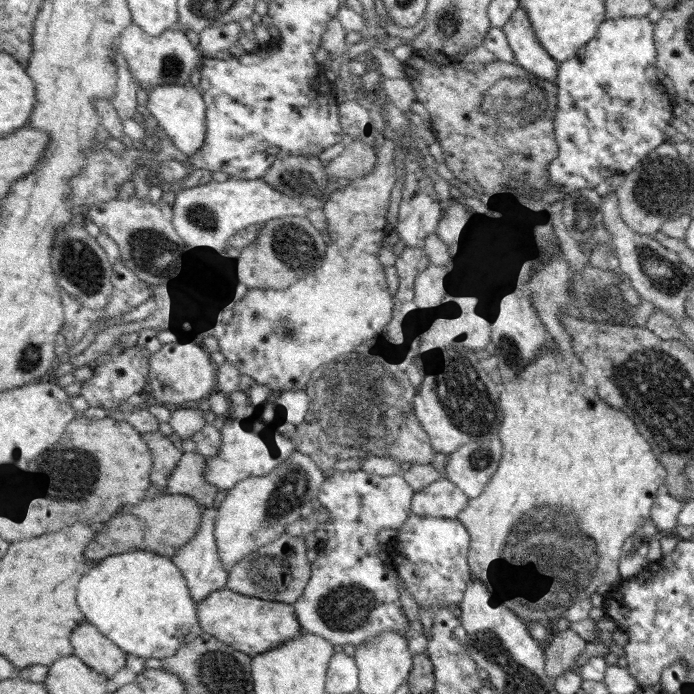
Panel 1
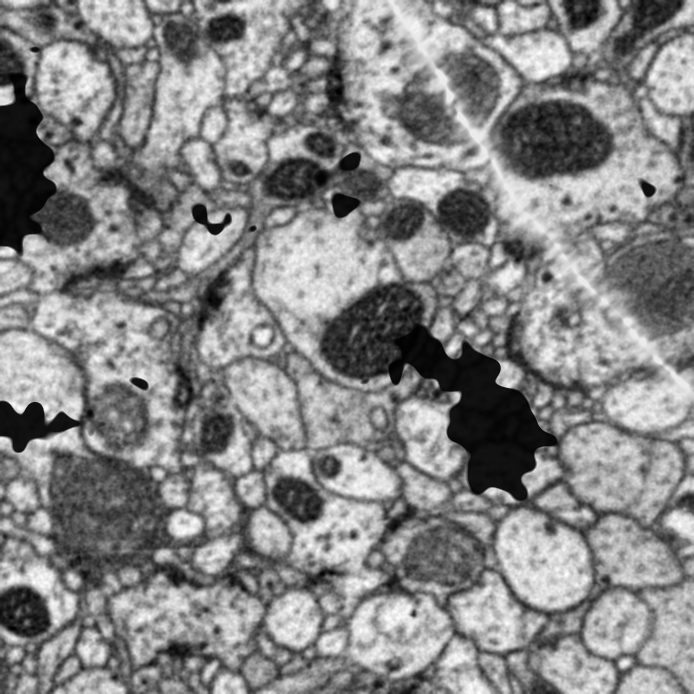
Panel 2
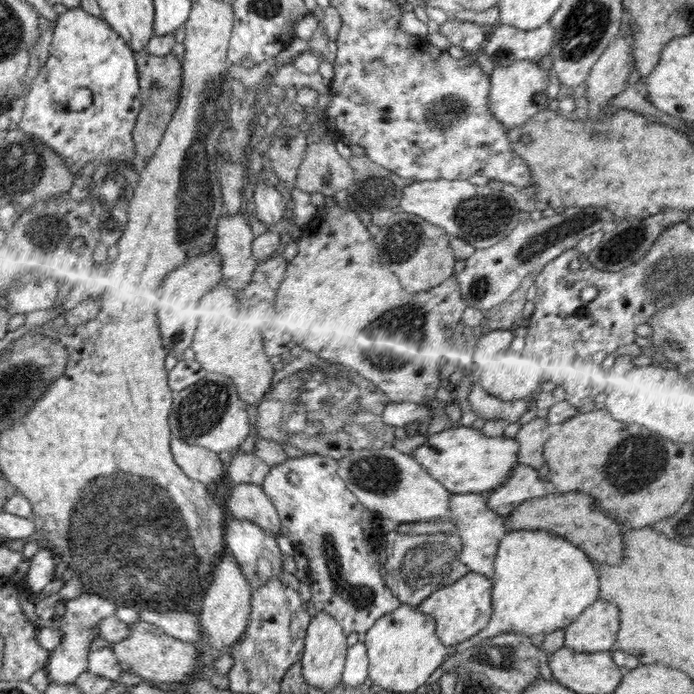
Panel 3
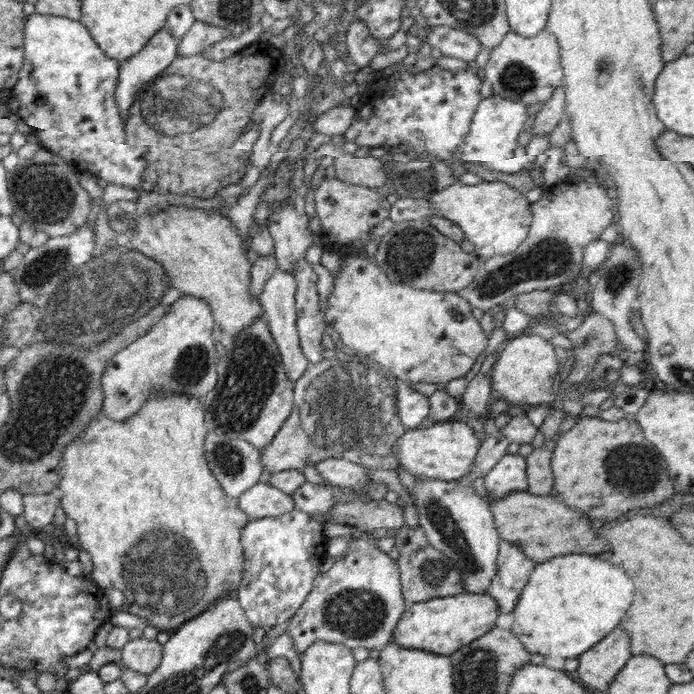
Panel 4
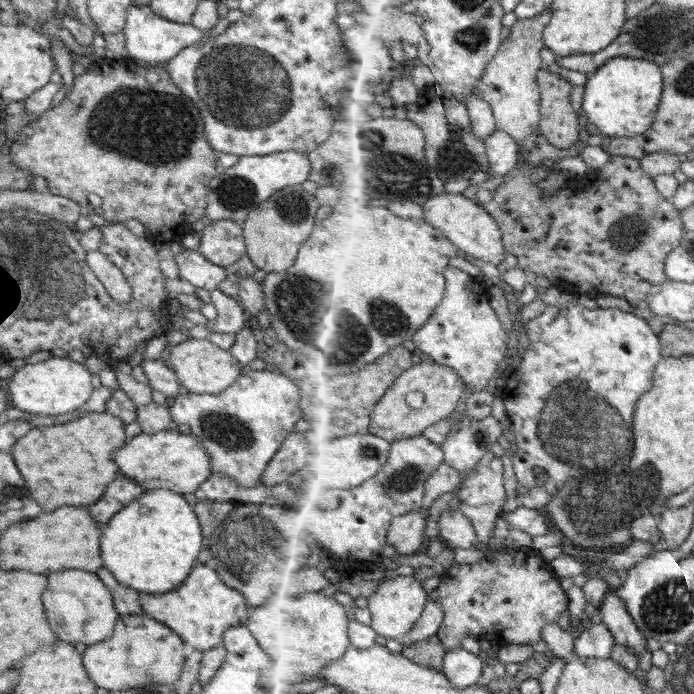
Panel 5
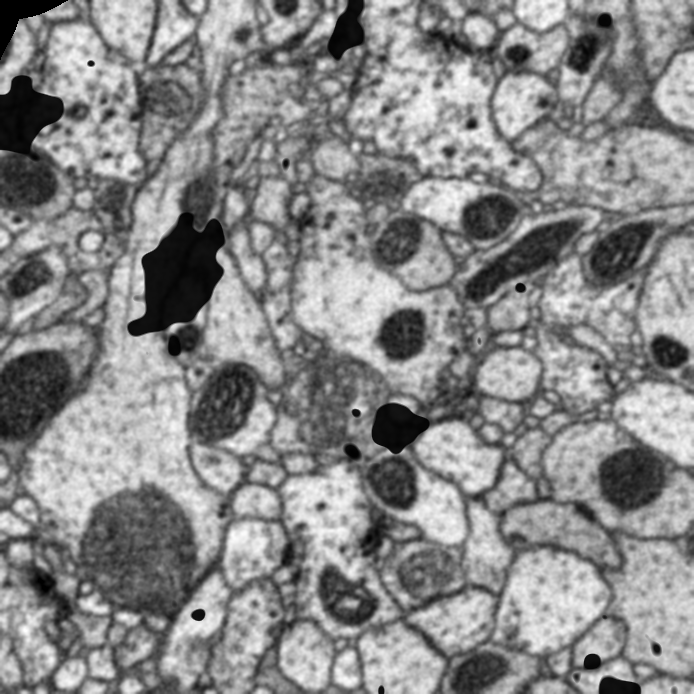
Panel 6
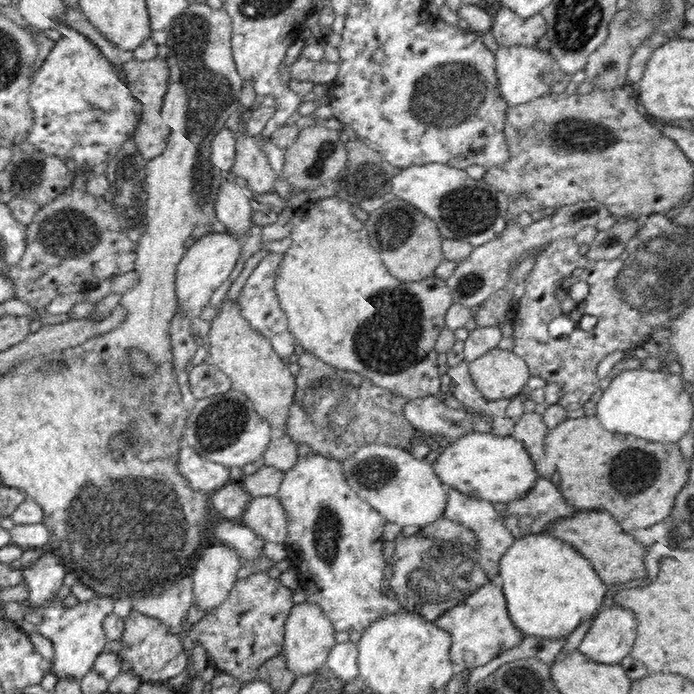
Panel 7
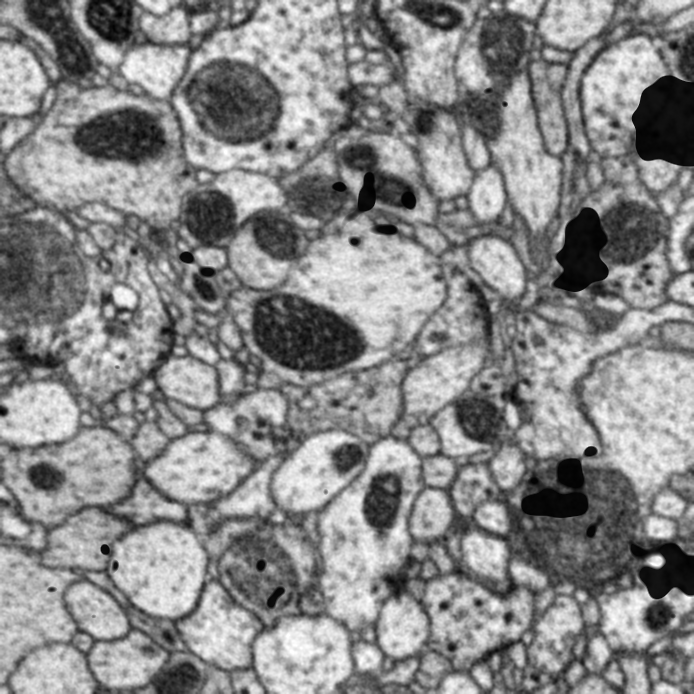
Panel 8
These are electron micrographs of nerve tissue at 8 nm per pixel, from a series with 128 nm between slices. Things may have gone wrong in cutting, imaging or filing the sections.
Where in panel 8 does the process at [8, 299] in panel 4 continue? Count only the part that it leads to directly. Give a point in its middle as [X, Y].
[680, 335]

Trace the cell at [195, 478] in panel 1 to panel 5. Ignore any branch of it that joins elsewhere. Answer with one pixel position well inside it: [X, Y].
[122, 492]

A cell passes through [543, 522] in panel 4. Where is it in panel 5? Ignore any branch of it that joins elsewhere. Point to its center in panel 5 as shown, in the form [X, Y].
[69, 538]

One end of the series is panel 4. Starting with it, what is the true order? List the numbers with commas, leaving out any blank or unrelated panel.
4, 1, 6, 3, 7, 8, 2, 5

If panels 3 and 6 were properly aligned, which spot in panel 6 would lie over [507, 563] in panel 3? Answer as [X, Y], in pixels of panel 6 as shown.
[513, 573]

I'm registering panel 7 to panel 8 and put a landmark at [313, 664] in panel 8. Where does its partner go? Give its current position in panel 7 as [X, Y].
[392, 657]

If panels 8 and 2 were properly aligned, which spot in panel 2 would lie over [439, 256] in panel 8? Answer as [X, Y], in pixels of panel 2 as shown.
[268, 239]

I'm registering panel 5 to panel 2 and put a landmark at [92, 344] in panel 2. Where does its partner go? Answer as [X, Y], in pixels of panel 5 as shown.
[606, 366]

